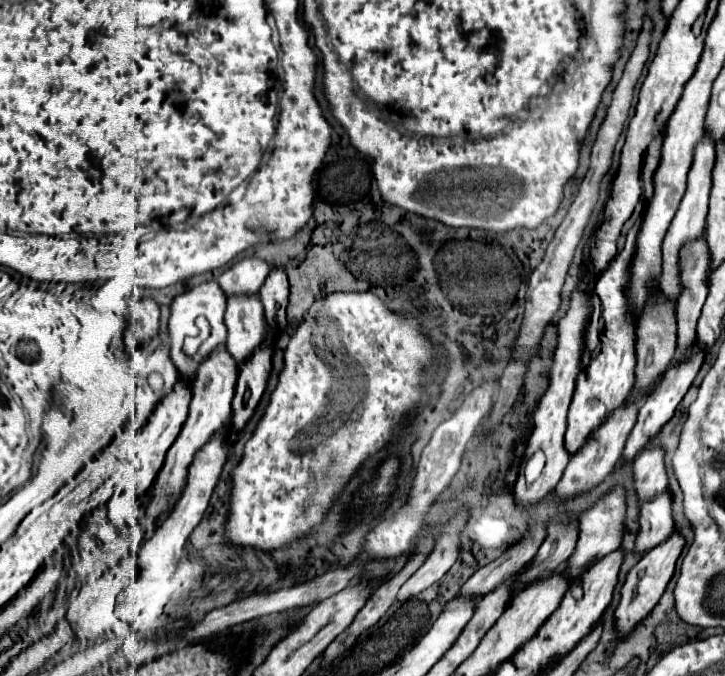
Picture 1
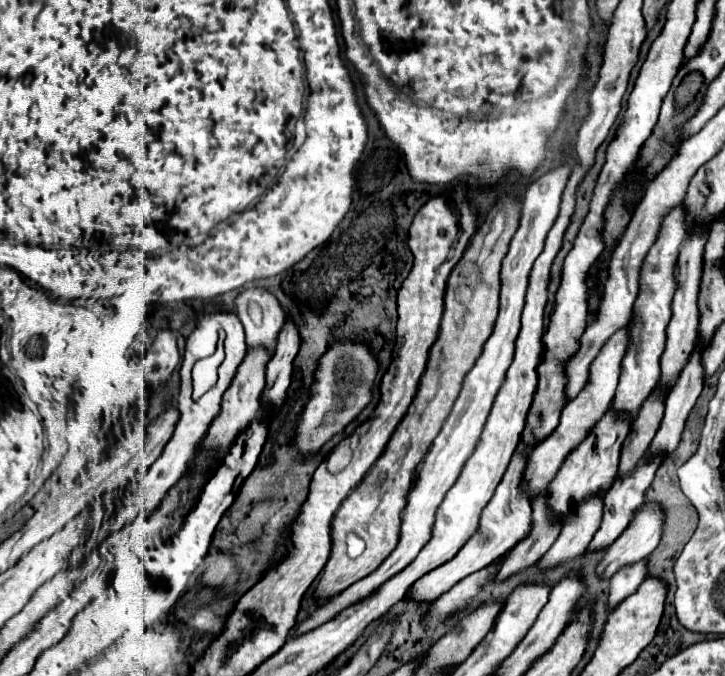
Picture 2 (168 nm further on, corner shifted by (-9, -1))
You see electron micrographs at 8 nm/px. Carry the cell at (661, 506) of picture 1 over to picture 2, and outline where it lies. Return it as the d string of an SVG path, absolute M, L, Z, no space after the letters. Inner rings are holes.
M646 558L640 560L638 564L632 564L630 568L622 568L622 572L618 572L618 576L614 576L614 580L610 580L608 602L606 602L608 612L612 612L620 602L624 602L628 596L632 596L638 590L638 586L646 578L644 566L646 566Z

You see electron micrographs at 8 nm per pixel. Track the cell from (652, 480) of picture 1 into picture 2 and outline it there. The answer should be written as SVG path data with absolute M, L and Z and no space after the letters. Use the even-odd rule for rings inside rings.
M644 504L642 512L634 516L634 524L606 550L604 558L596 566L596 576L610 580L618 570L646 558L660 540L662 534L662 510L654 504Z

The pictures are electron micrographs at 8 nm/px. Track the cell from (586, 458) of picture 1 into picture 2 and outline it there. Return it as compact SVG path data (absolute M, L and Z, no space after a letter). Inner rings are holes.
M590 500L590 504L582 504L582 512L578 512L578 516L574 516L574 520L566 524L566 528L562 528L558 540L544 554L538 568L540 570L554 568L580 556L590 544L594 532L600 528L600 520L602 520L600 500Z

